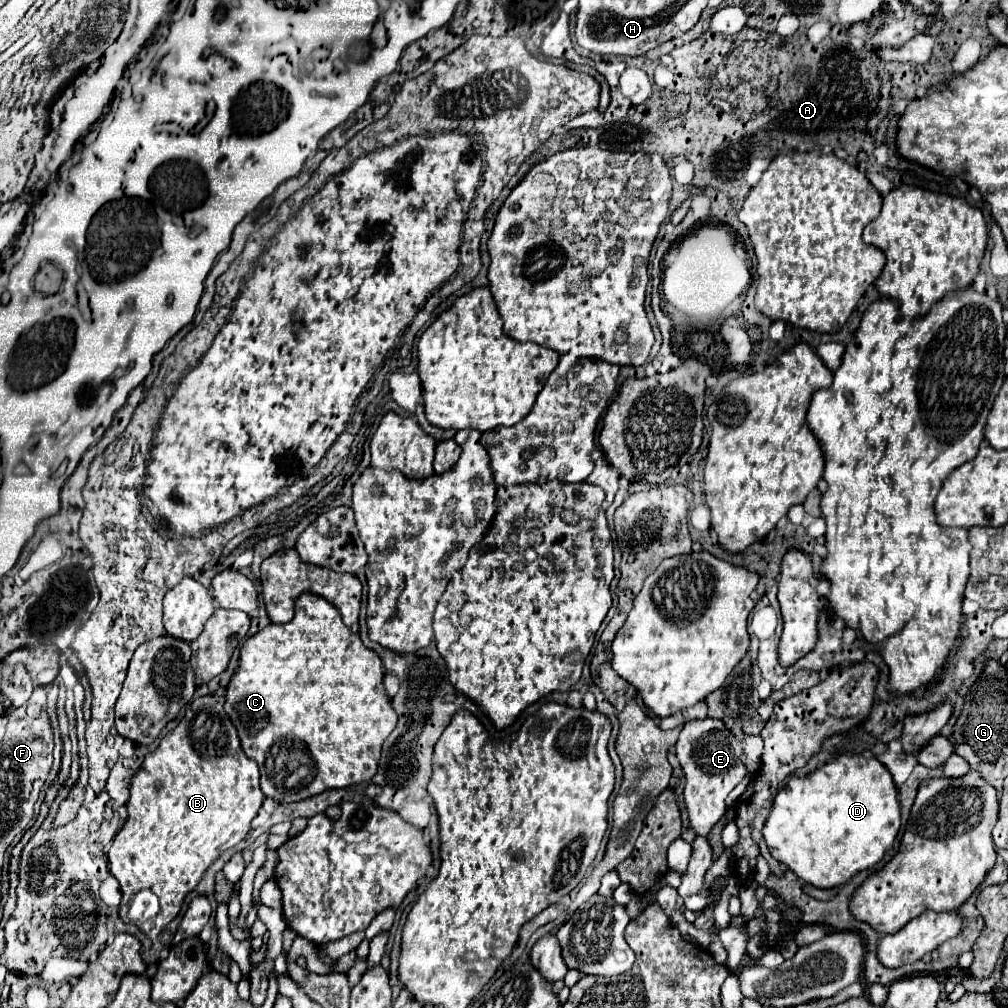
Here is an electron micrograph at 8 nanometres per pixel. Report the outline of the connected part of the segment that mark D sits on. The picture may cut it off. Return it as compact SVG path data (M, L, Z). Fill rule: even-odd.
M844 753L806 777L792 777L776 795L770 817L764 825L764 839L772 857L794 871L802 881L832 889L848 883L858 871L874 867L894 845L900 831L898 789L890 771L868 753Z

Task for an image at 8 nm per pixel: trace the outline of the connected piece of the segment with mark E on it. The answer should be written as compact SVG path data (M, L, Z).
M694 719L688 721L674 745L676 757L686 775L684 801L690 815L690 827L698 835L708 835L710 829L726 813L726 797L748 775L744 765L744 749L736 735L720 723L720 719Z

